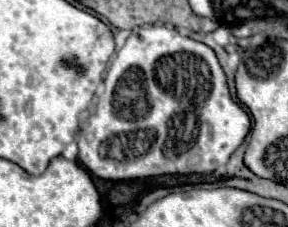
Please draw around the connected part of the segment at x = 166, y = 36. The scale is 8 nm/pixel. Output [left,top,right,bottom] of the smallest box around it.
[77,27,249,181]

